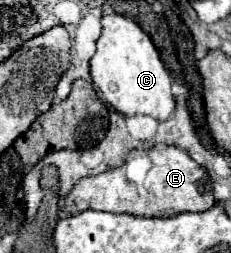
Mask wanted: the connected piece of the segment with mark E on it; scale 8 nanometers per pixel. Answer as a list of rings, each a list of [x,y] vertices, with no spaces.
[[[178,146],[132,150],[120,168],[82,178],[66,196],[64,212],[74,216],[84,210],[128,212],[134,216],[174,216],[180,212],[204,212],[214,206],[212,180],[190,154]]]

